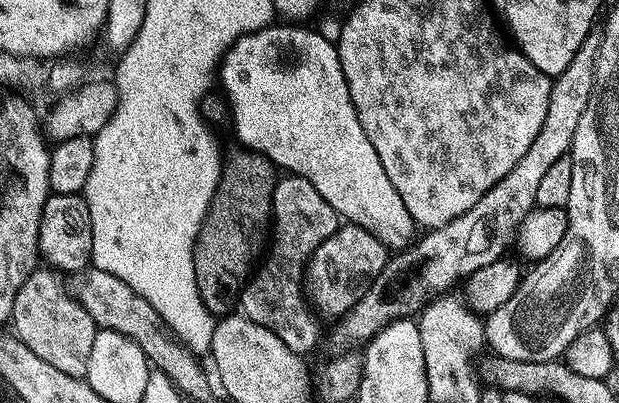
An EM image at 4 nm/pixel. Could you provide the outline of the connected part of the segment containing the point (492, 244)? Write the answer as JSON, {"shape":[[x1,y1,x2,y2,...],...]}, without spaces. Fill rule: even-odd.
{"shape":[[594,27,590,30,587,37,583,39,579,51,575,51,575,59,571,59,571,63,567,63,567,71,552,78,553,86,551,87,551,99,547,103,547,119,543,119,543,127,539,127,539,135,535,135,535,143,531,143,531,147,527,147,527,155,523,155,523,159,519,159,519,163,515,163,515,167,511,167,511,171,507,175,503,175,503,179,499,179,499,183,495,183,495,187,491,187,491,191,487,191,483,195,483,199,479,199,479,203,475,203,475,207,471,207,471,211,451,219,451,223,447,223,443,227,428,230,424,234,426,237,418,236,408,249,394,252,390,256,389,262,383,267,383,271,379,271,375,283,371,283,371,287,367,287,363,299,359,299,359,303,355,303,355,307,351,307,351,311,347,311,342,317,336,318,332,322,333,330,330,333,328,330,327,341,329,337,329,345,333,348,334,354,352,350,354,348,353,341,368,343,384,325,389,325,392,321,416,318,433,298,452,290,449,288,456,281,457,284,464,282,466,277,479,271,479,267,487,267,487,263,495,263,506,256,505,248,516,242,517,232,523,219,537,205,536,196,542,178,558,162,560,157,568,154,569,148,573,145,575,127,579,127,579,118,583,116,583,111,587,111,587,99,591,99,593,94,595,63,597,62,597,52,601,46,601,34,600,28]]}

